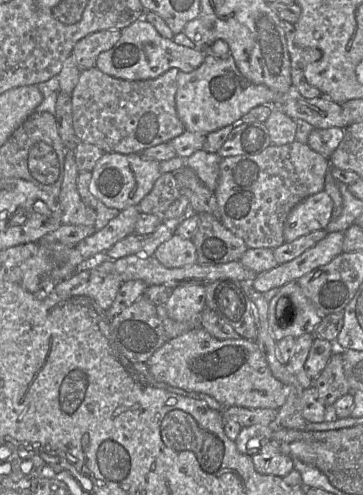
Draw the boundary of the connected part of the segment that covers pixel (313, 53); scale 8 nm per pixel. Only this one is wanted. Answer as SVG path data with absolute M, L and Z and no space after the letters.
M281 20L281 26L285 33L287 49L290 57L291 80L299 93L307 99L322 96L321 91L307 83L304 71L309 63L318 61L322 57L322 52L315 47L300 47L295 43L294 24Z

